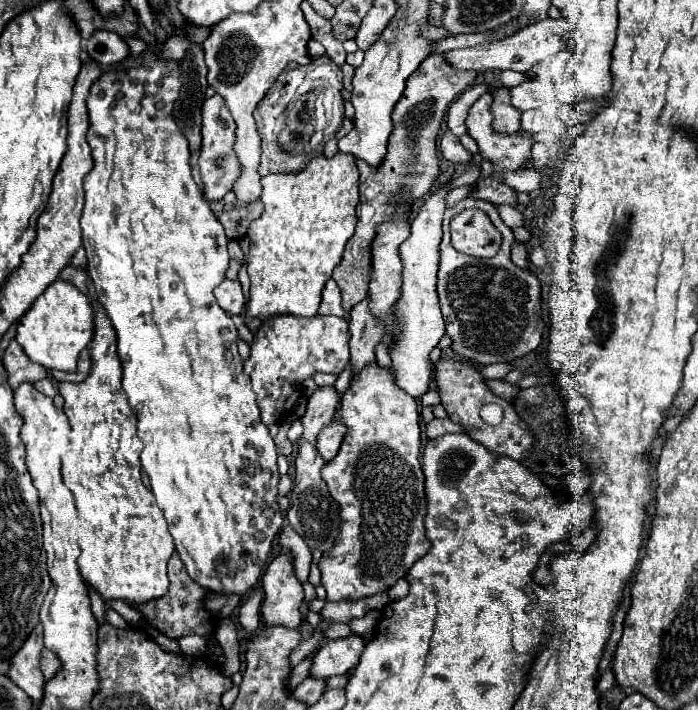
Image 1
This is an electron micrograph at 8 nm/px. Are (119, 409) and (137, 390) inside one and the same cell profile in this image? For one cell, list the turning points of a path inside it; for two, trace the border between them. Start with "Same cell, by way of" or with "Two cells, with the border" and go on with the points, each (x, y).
Two cells, with the border (117, 340), (117, 352), (123, 367), (122, 385), (127, 393), (128, 403), (136, 414), (137, 432), (143, 443), (142, 454), (140, 455), (141, 460)

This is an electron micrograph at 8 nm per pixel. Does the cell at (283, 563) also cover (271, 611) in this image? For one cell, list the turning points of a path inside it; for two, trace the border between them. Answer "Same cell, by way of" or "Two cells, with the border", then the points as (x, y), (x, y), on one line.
Same cell, by way of (268, 603)

